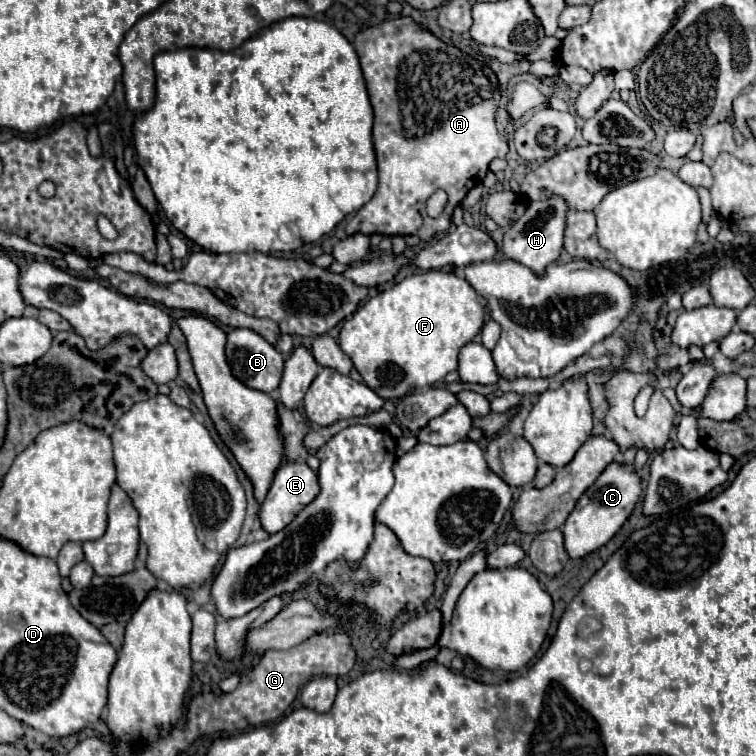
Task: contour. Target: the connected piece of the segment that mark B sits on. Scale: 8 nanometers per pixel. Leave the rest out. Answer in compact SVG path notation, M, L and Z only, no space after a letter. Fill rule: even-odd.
M232 329L228 331L228 341L226 341L226 361L232 369L232 375L244 383L250 389L272 393L278 389L280 379L282 379L282 367L284 367L284 357L270 345L264 337L260 337L252 329Z

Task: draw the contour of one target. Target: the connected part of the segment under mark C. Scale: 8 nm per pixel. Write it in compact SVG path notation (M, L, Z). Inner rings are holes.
M610 463L602 475L594 481L592 487L586 489L586 493L578 499L574 511L570 513L570 517L564 523L564 545L566 545L566 553L572 559L580 559L592 551L596 551L598 547L606 545L616 531L624 525L624 521L632 515L636 501L642 493L642 485L640 485L640 475L622 463Z

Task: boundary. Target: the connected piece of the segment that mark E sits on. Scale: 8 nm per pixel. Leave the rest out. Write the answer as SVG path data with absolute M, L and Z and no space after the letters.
M286 463L286 465L282 465L272 479L272 485L270 485L266 499L260 505L258 519L260 519L262 529L268 531L268 533L282 531L318 495L318 491L320 491L320 485L318 485L316 471L312 471L306 463Z

